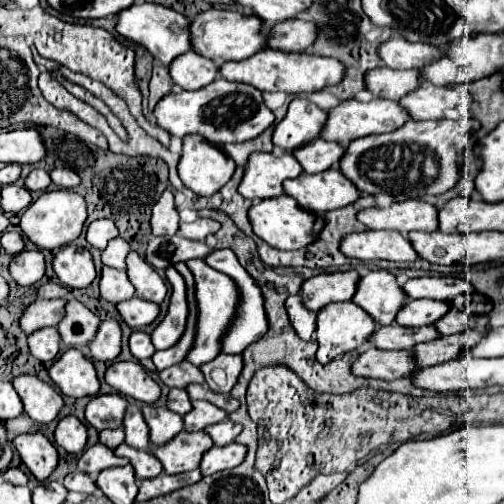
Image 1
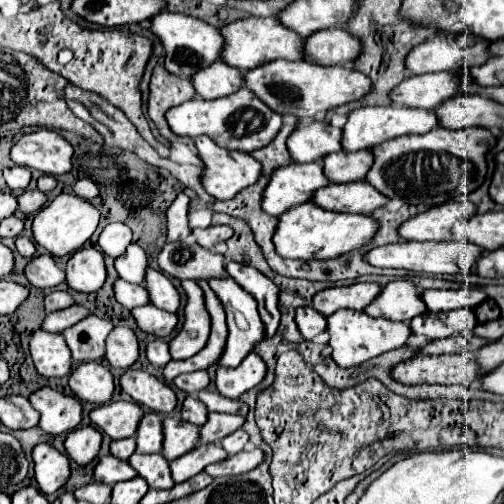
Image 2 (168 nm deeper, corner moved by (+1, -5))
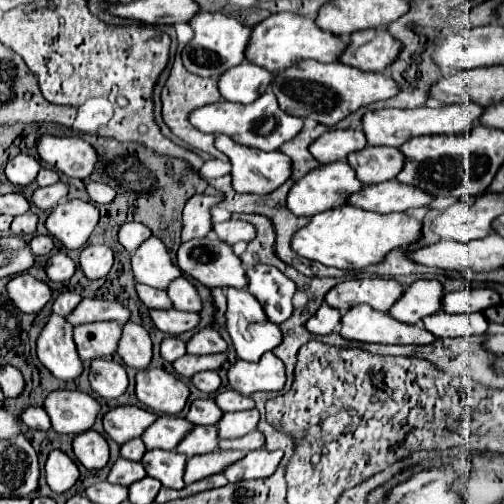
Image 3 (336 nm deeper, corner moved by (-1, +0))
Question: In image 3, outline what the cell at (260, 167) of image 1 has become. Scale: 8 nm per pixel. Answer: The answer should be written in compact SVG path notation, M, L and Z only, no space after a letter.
M335 161L329 165L321 165L319 169L309 171L303 179L299 179L287 195L287 209L291 209L295 215L311 217L311 215L347 205L347 199L361 189L363 189L363 183L357 179L351 165L347 161Z

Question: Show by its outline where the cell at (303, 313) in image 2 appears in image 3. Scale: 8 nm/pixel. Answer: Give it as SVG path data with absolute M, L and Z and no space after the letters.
M323 303L319 307L319 311L307 321L307 329L313 335L327 335L327 333L335 331L339 321L341 321L341 313L337 309L333 309L333 307L329 307L327 303Z

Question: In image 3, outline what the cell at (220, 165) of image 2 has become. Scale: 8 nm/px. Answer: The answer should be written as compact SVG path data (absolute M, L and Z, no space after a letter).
M217 135L215 145L217 145L219 151L223 151L231 159L231 165L233 165L233 189L237 193L259 193L259 195L271 193L271 191L279 189L293 173L291 159L287 155L283 155L281 151L267 153L267 151L261 151L261 149L239 145L227 135Z

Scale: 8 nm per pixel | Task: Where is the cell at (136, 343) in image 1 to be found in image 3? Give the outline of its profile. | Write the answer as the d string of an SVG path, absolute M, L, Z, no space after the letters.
M167 337L167 339L163 339L163 343L161 343L161 355L163 355L163 359L167 359L169 363L173 363L173 361L177 361L181 355L185 355L187 353L187 347L185 347L185 341L181 341L181 339L177 339L177 337Z

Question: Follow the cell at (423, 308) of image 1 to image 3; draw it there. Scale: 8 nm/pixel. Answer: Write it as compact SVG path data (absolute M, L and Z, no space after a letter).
M439 311L431 317L423 319L425 329L433 333L439 339L445 337L471 337L471 335L483 335L489 327L483 313L469 313L469 315L449 315L445 311Z

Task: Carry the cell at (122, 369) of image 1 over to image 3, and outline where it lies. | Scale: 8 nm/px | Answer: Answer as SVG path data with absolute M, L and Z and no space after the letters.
M143 369L135 377L137 399L155 413L177 415L183 411L189 387L165 369Z

